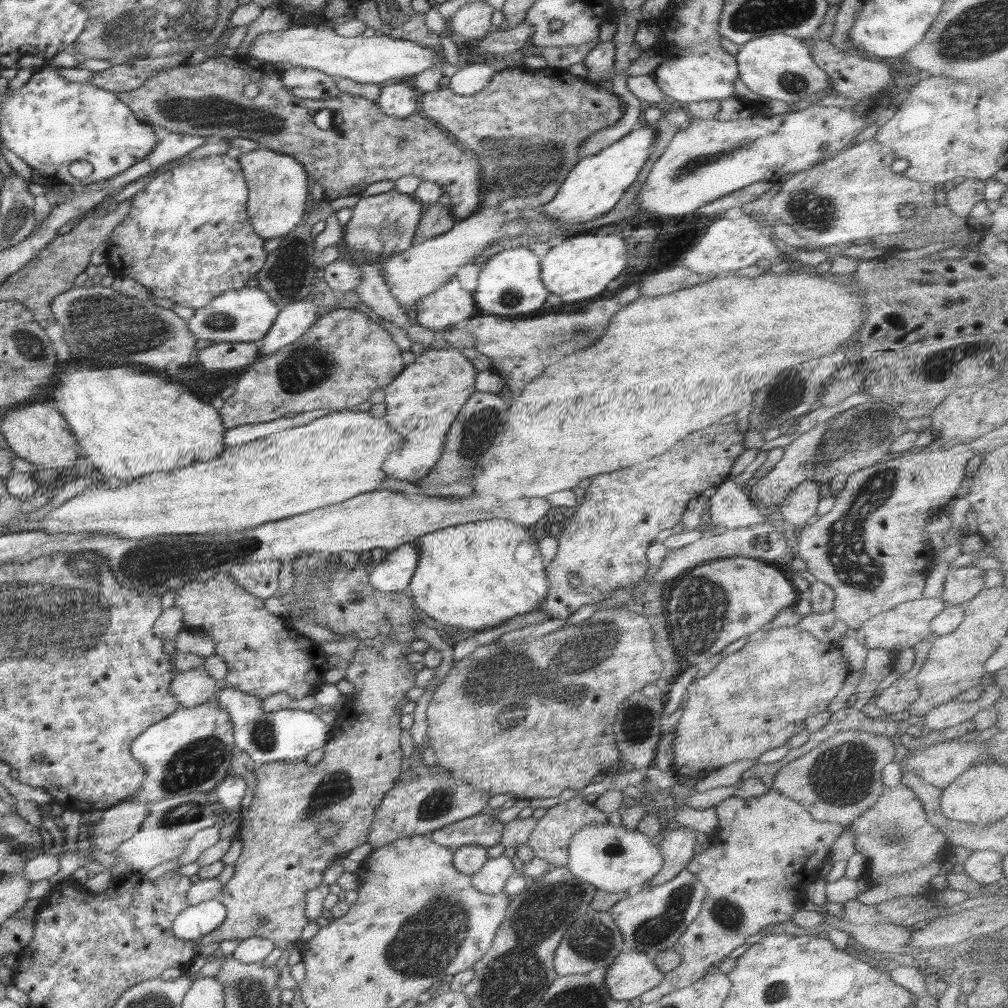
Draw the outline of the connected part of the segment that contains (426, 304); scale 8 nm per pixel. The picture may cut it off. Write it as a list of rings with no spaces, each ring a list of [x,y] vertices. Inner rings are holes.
[[[456,276],[416,301],[418,323],[438,334],[452,324],[470,319],[475,308],[473,294],[461,287]]]

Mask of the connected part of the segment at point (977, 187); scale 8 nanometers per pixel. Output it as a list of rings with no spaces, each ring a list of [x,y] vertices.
[[[967,178],[947,192],[947,206],[961,220],[971,214],[974,205],[983,200],[984,181]]]

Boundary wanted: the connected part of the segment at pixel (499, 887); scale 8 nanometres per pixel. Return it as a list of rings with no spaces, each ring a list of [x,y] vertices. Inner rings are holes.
[[[502,855],[490,858],[471,876],[472,886],[483,893],[500,893],[504,890],[506,880],[514,873],[516,870],[510,857]]]

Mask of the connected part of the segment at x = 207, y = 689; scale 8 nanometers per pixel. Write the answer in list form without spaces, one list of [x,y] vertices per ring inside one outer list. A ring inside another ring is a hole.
[[[200,666],[188,672],[177,673],[169,688],[181,706],[193,707],[213,700],[217,693],[216,683],[217,678]]]

